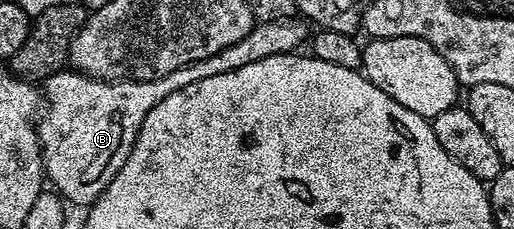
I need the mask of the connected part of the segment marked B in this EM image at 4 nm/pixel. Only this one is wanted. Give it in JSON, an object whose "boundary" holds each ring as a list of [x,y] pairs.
{"boundary":[[[293,20],[290,22],[262,22],[253,25],[252,31],[238,44],[230,44],[230,48],[222,48],[214,56],[206,56],[206,60],[198,60],[189,66],[178,68],[178,72],[170,72],[170,76],[162,76],[158,80],[149,82],[101,82],[98,78],[88,78],[84,74],[71,68],[59,70],[57,74],[52,74],[45,78],[42,83],[42,113],[35,123],[36,134],[40,137],[42,147],[42,157],[44,159],[44,173],[47,181],[52,182],[65,203],[81,208],[87,208],[96,201],[97,196],[114,180],[118,168],[130,156],[132,145],[136,139],[138,128],[142,120],[146,118],[146,112],[158,104],[170,92],[178,92],[178,88],[186,88],[186,84],[194,84],[206,76],[218,76],[218,72],[232,72],[234,68],[242,68],[242,64],[250,64],[254,60],[266,60],[266,56],[278,56],[279,54],[291,54],[299,51],[300,46],[305,45],[309,37],[310,30],[303,21]]]}

